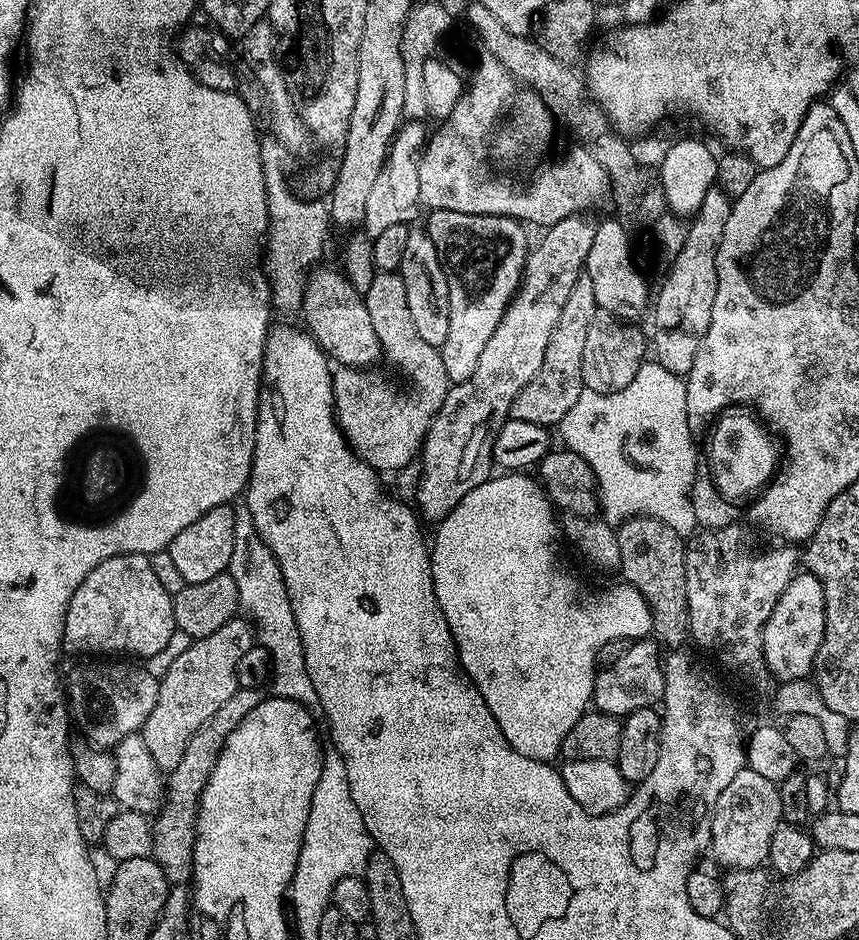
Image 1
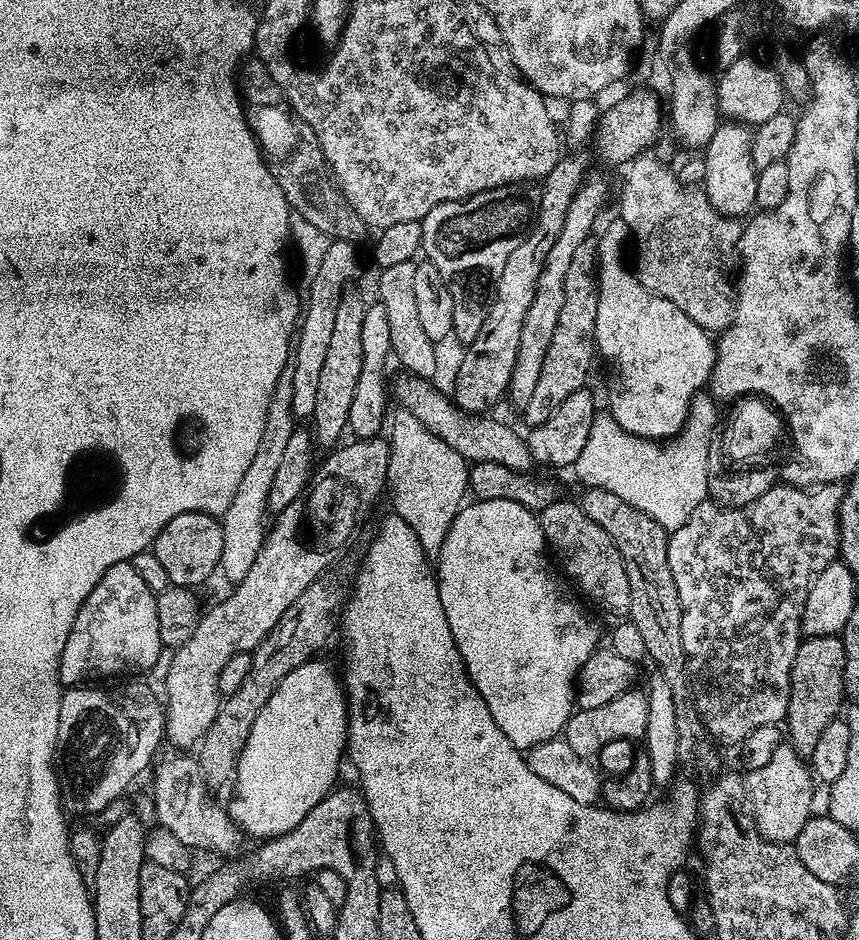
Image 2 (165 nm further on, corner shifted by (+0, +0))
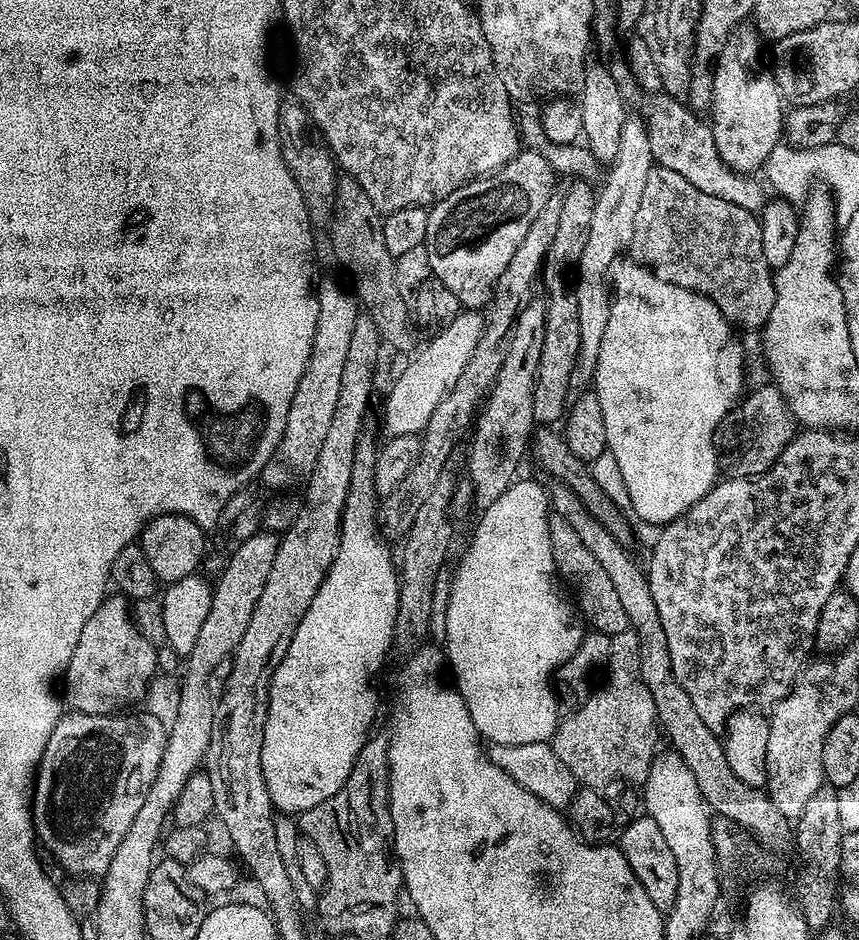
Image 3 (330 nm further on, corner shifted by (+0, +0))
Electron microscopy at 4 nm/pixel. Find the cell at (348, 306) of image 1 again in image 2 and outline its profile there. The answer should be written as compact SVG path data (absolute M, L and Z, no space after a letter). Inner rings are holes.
M400 374L396 380L396 386L394 382L394 400L401 408L405 408L411 414L414 414L415 418L418 418L419 422L430 432L430 434L436 435L438 438L446 442L447 446L453 447L458 454L464 456L468 462L479 462L485 460L486 462L502 462L502 466L510 466L510 470L518 470L519 472L531 472L534 468L534 461L532 459L532 451L528 445L527 439L523 435L519 436L514 429L508 424L503 424L500 420L491 420L491 415L488 414L473 414L470 412L464 412L456 405L455 399L451 395L439 392L434 385L431 384L431 379L425 378L420 374Z

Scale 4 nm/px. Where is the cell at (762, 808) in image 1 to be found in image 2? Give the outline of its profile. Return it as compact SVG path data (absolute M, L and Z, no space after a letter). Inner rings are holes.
M782 742L774 750L774 758L766 766L751 769L746 776L748 804L756 829L765 840L776 844L792 844L798 838L802 826L814 815L812 808L812 784L814 776L802 757L792 749L791 743Z

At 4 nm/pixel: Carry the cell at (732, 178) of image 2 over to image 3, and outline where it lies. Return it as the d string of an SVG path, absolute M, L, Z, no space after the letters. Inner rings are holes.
M743 22L726 39L722 52L715 60L712 69L713 76L713 100L710 109L710 125L717 146L718 154L722 162L728 168L740 173L756 174L763 169L764 164L770 158L774 146L781 143L784 130L784 118L786 104L780 95L780 88L776 84L776 78L771 67L764 65L764 56L760 53L762 37L751 23Z

